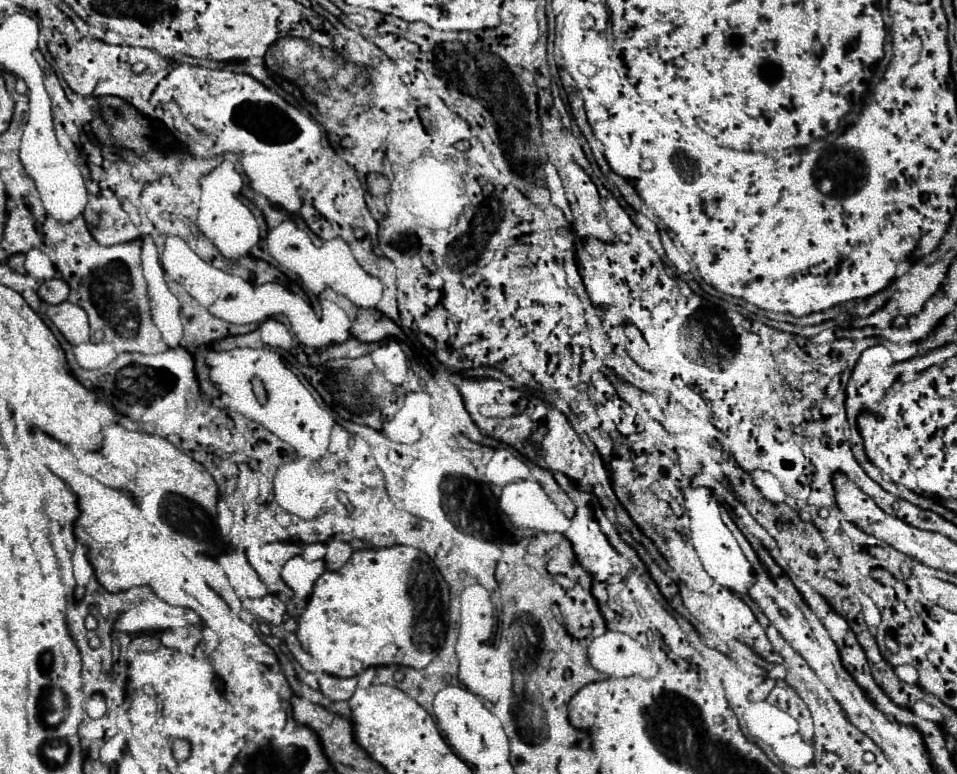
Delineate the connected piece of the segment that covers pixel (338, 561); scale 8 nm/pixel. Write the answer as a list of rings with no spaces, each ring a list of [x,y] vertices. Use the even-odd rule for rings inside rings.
[[[332,538],[328,544],[328,552],[326,552],[326,566],[328,568],[340,568],[348,562],[348,558],[352,556],[354,548],[338,538]]]

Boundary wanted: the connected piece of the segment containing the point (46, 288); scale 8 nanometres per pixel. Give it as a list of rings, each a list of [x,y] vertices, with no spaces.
[[[50,278],[40,286],[40,296],[48,302],[48,304],[58,304],[64,302],[70,294],[70,286],[64,278]]]

